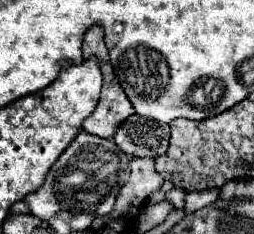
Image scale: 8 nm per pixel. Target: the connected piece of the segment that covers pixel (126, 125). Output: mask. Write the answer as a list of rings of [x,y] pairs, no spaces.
[[[138,113],[130,115],[114,133],[114,143],[132,157],[158,157],[166,153],[170,125]]]

